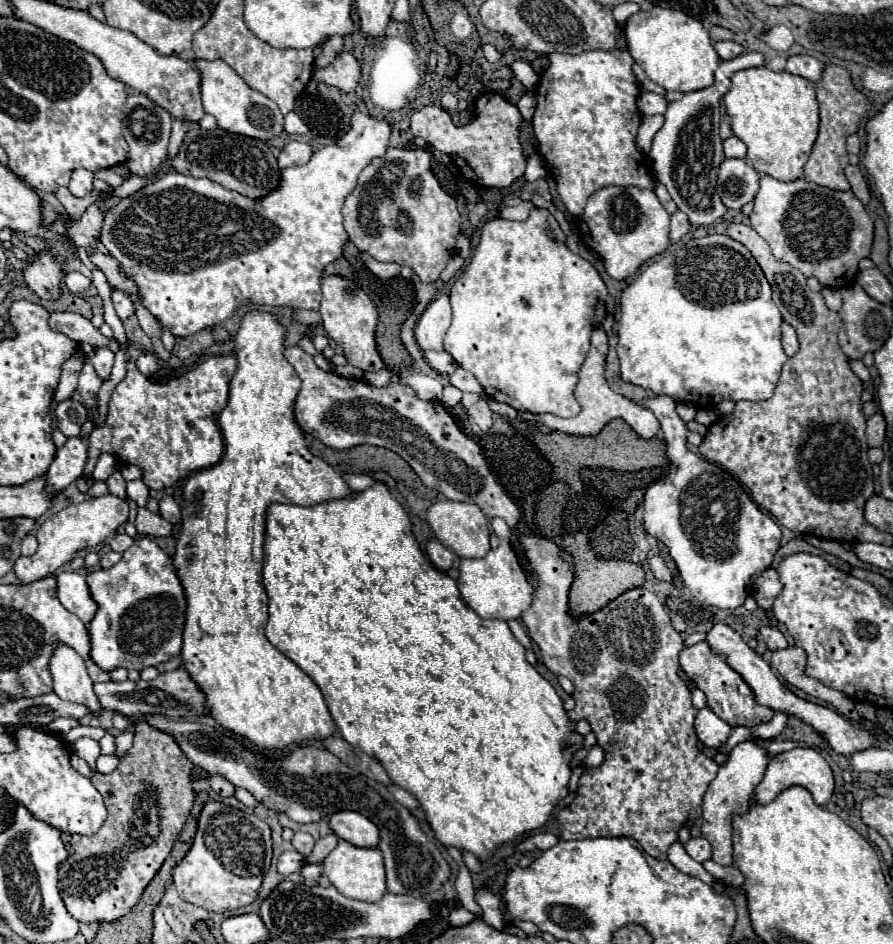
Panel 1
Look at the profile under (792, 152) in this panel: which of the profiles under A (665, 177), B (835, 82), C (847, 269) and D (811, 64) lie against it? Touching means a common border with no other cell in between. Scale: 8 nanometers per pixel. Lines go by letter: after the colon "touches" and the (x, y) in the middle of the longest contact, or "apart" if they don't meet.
A: touches (730, 82)
B: touches (818, 130)
C: touches (780, 179)
D: touches (800, 75)

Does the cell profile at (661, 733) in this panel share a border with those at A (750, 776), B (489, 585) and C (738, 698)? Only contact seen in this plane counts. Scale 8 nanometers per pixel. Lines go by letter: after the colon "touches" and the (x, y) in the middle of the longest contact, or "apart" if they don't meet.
A: touches (705, 792)
B: touches (530, 603)
C: touches (678, 659)

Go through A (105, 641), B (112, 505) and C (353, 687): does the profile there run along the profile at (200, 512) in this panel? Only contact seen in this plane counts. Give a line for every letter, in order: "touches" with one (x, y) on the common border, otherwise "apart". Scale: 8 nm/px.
A: touches (185, 602)
B: apart
C: touches (268, 605)

